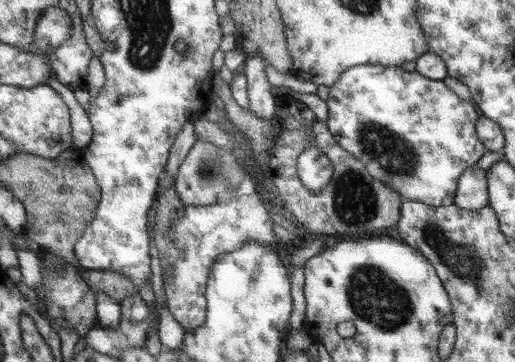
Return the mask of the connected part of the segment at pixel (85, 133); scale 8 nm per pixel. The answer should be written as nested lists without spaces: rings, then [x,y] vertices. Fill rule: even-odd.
[[[50,79],[48,85],[61,95],[69,109],[74,145],[76,145],[78,149],[85,149],[92,141],[94,135],[91,119],[87,111],[78,104],[75,93],[64,84],[60,83],[58,79]]]

